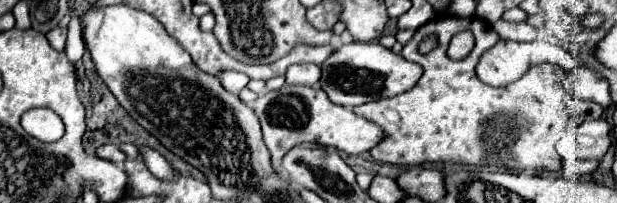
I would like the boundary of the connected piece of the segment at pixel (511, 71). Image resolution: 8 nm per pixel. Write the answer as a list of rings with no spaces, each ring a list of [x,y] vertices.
[[[500,38],[490,50],[486,50],[476,66],[476,74],[480,76],[482,82],[486,82],[488,86],[506,86],[514,80],[518,80],[530,66],[534,64],[542,64],[542,62],[548,62],[548,64],[556,64],[560,66],[562,70],[570,72],[576,68],[576,60],[562,48],[558,46],[552,46],[544,40],[534,40],[534,42],[516,42],[516,40],[506,40],[506,38]]]

